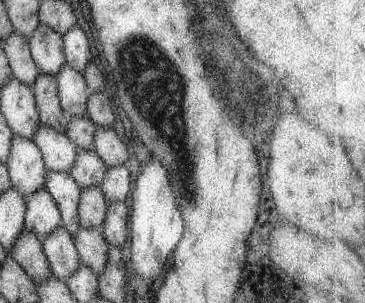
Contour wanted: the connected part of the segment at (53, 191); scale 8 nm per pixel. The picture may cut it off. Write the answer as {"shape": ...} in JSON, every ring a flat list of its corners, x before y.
{"shape":[[46,170,43,186,53,198,64,228,71,237,75,236,80,226,77,220,77,204,82,189,67,172,53,172,53,170]]}

